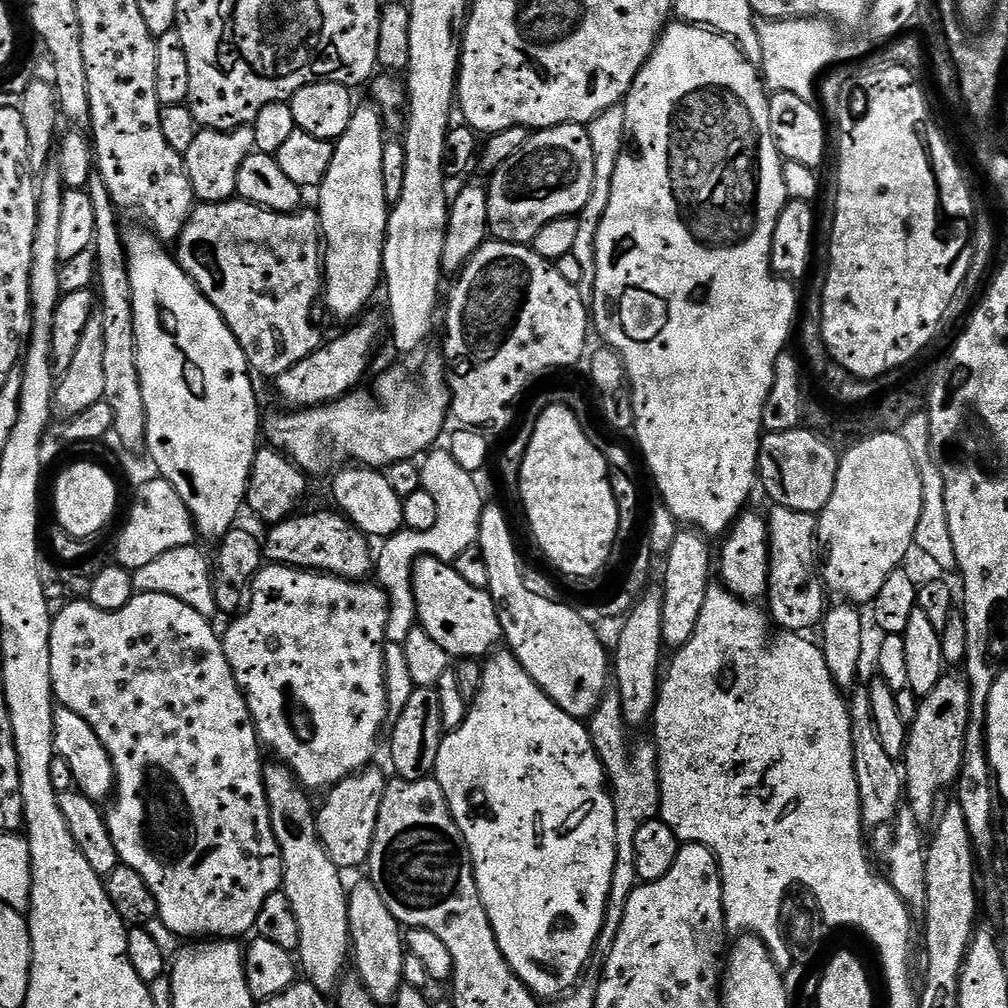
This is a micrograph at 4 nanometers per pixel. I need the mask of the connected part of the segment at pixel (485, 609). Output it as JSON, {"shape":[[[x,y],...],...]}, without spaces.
{"shape":[[[423,555],[412,567],[411,580],[419,627],[450,657],[480,660],[497,647],[496,643],[501,643],[500,619],[492,595],[485,589],[470,586],[451,563]]]}

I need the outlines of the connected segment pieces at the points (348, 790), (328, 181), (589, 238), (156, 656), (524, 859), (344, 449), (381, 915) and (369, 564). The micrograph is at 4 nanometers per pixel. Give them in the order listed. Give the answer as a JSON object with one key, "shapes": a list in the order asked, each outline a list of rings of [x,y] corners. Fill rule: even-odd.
{"shapes":[[[[369,766],[354,776],[348,776],[341,784],[327,793],[324,805],[319,805],[316,813],[316,825],[320,831],[320,840],[336,863],[337,868],[363,869],[368,863],[368,855],[374,842],[378,814],[382,810],[382,798],[388,788],[389,777],[377,766]]],[[[357,107],[350,126],[334,141],[330,170],[318,185],[320,192],[320,231],[324,257],[323,293],[328,308],[340,320],[352,322],[365,311],[372,295],[382,284],[384,239],[388,229],[390,205],[382,182],[382,150],[386,143],[386,125],[379,108]]],[[[623,103],[616,104],[610,110],[598,114],[591,124],[587,125],[590,134],[590,146],[594,146],[594,190],[590,190],[590,202],[582,206],[578,214],[578,234],[574,242],[572,255],[578,258],[584,271],[584,284],[591,286],[596,281],[596,235],[602,222],[602,214],[606,214],[606,206],[610,202],[610,182],[614,178],[614,166],[618,166],[618,158],[626,147],[626,114]]],[[[136,594],[126,606],[122,606],[122,610],[114,610],[107,612],[106,610],[98,610],[98,606],[94,606],[87,598],[80,598],[73,604],[65,606],[61,612],[57,611],[52,617],[52,633],[50,634],[50,674],[52,675],[52,695],[59,707],[74,710],[74,714],[78,714],[82,718],[86,718],[86,722],[90,722],[90,726],[94,730],[94,734],[98,734],[98,738],[102,742],[102,746],[106,746],[106,750],[112,759],[114,766],[114,774],[116,775],[116,791],[114,799],[111,801],[112,809],[107,809],[106,819],[108,829],[110,830],[110,838],[114,838],[114,848],[118,850],[121,865],[130,870],[138,870],[138,874],[142,874],[142,879],[146,881],[146,886],[150,886],[150,894],[154,894],[154,898],[158,902],[158,919],[166,926],[170,926],[170,930],[174,930],[174,934],[181,938],[241,938],[247,932],[251,933],[256,926],[258,918],[258,910],[262,910],[262,905],[266,902],[266,898],[270,898],[270,894],[281,891],[284,882],[284,863],[280,857],[280,847],[274,838],[274,830],[270,822],[270,810],[268,809],[268,795],[264,789],[264,769],[265,761],[260,761],[260,752],[262,753],[262,745],[259,736],[256,735],[256,727],[252,721],[250,710],[246,706],[246,698],[244,691],[238,686],[238,682],[234,678],[234,674],[230,670],[230,662],[226,662],[226,654],[224,653],[224,641],[219,631],[215,632],[213,621],[202,618],[202,614],[198,614],[198,610],[194,610],[190,606],[186,606],[186,602],[178,602],[178,598],[170,598],[170,594]]],[[[497,651],[487,657],[483,665],[482,688],[476,700],[468,709],[468,717],[458,726],[458,730],[448,732],[440,741],[438,762],[434,779],[442,786],[450,814],[462,830],[464,841],[472,855],[472,869],[476,875],[476,885],[482,898],[482,906],[490,918],[490,926],[498,938],[498,946],[506,962],[516,972],[517,978],[524,983],[532,995],[541,1002],[555,1002],[571,993],[581,983],[580,975],[588,964],[592,952],[597,951],[600,931],[608,913],[608,899],[612,893],[612,879],[616,873],[616,811],[612,801],[610,785],[606,779],[604,763],[592,748],[589,729],[581,721],[563,712],[542,689],[526,674],[526,670],[516,661],[511,651]]],[[[436,360],[421,370],[420,384],[415,384],[404,372],[382,373],[376,384],[376,400],[368,392],[353,390],[341,400],[318,408],[279,410],[263,421],[263,435],[271,447],[279,448],[312,478],[326,475],[335,464],[344,466],[351,462],[384,470],[399,460],[419,457],[435,445],[432,443],[450,420],[446,368]]],[[[364,882],[348,892],[348,925],[352,942],[350,956],[356,960],[355,975],[366,986],[378,1006],[395,1005],[396,995],[404,987],[402,966],[406,955],[406,936],[402,925],[390,914],[390,906],[371,882]]],[[[332,510],[332,512],[312,512],[309,516],[300,516],[301,514],[293,514],[286,520],[277,520],[271,525],[272,529],[269,530],[265,536],[262,536],[262,556],[268,564],[282,564],[285,568],[304,568],[307,572],[323,572],[325,576],[337,576],[343,580],[355,580],[357,582],[364,582],[373,575],[374,572],[374,548],[372,550],[369,537],[363,534],[359,529],[352,524],[352,521],[346,515],[341,514],[339,511]]]]}

